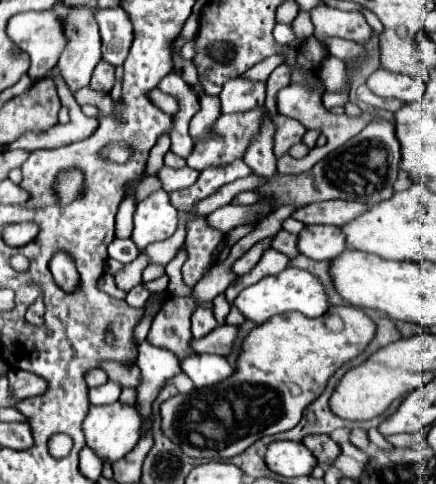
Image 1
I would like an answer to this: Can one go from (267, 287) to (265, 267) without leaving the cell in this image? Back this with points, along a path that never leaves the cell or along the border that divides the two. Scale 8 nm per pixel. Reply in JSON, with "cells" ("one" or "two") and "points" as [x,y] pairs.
{"cells":"two","points":[[232,304],[235,297],[245,287],[253,285],[253,283],[260,281],[263,277],[279,274],[289,266]]}

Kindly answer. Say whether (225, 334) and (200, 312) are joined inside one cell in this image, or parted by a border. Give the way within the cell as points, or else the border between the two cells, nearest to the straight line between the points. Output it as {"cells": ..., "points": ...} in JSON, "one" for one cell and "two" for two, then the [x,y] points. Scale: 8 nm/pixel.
{"cells":"two","points":[[193,338],[200,339],[204,337],[215,327],[218,327],[218,325]]}

